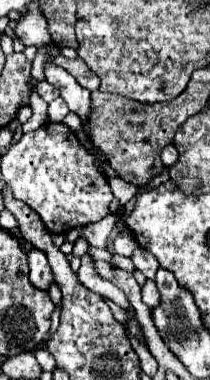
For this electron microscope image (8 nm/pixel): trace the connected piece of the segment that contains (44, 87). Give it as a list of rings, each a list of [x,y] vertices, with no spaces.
[[[30,78],[30,82],[28,82],[38,94],[40,94],[40,98],[42,100],[46,100],[46,102],[52,102],[54,98],[58,98],[60,96],[60,92],[58,92],[58,88],[54,88],[50,82],[46,82],[46,80],[42,80],[42,82],[38,82],[38,80],[34,80],[34,78]]]

